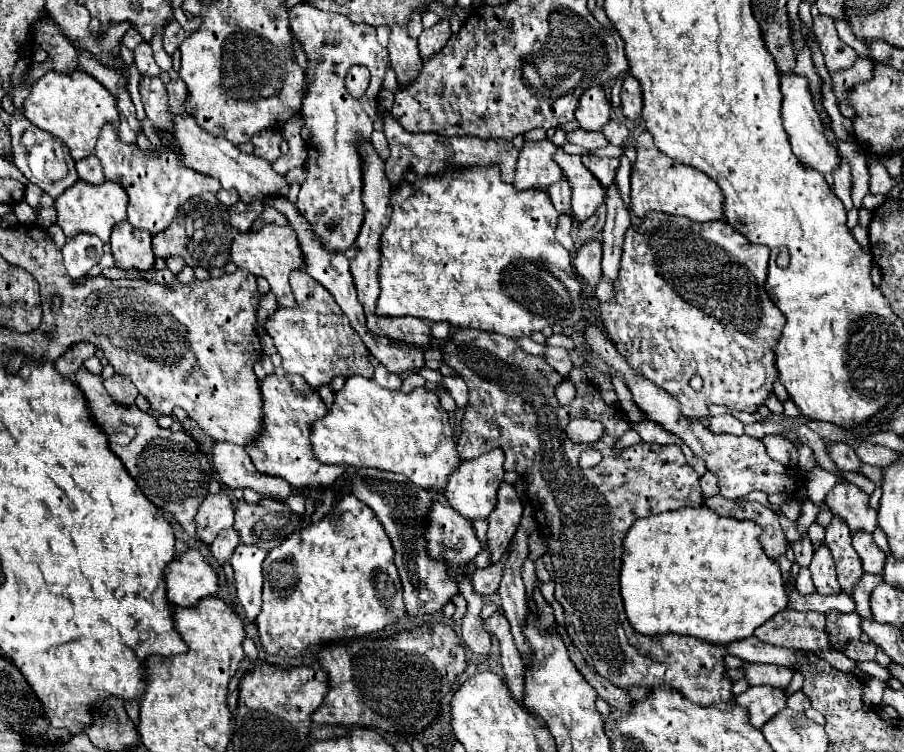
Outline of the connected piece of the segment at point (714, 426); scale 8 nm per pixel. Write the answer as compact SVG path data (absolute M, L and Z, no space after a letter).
M715 416L715 418L709 418L707 420L707 428L713 434L735 434L735 436L743 434L743 424L737 418L733 418L733 416Z

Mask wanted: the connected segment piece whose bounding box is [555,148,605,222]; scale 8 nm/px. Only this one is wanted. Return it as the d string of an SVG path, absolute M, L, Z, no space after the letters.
M557 148L555 162L561 166L565 176L571 182L573 190L573 220L585 222L591 218L599 206L605 202L605 188L603 184L587 170L581 162L581 156L565 154L563 148Z

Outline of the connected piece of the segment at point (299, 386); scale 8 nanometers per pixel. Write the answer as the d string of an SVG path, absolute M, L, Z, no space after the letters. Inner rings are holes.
M269 374L259 382L261 398L263 398L263 420L259 436L245 448L251 462L261 474L279 476L291 484L293 490L301 490L305 486L329 488L335 484L339 474L347 472L345 466L329 466L315 458L309 442L311 424L325 416L327 406L315 388L307 386L307 382L293 374ZM293 412L299 412L293 416Z

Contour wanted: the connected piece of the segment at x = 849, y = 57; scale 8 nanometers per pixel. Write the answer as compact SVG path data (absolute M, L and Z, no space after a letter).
M823 14L815 16L813 30L819 38L819 46L825 56L825 64L827 64L829 72L839 70L839 68L847 68L847 66L851 66L851 62L855 62L857 52L837 36L833 18L827 18Z

